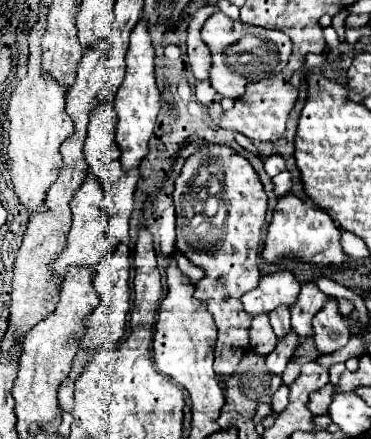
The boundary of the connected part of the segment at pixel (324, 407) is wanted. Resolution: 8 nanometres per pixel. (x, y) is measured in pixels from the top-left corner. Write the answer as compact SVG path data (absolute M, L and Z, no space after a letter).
M328 383L320 390L314 391L309 395L308 408L310 412L316 414L328 414L328 406L332 402L332 396L336 394L336 386Z

